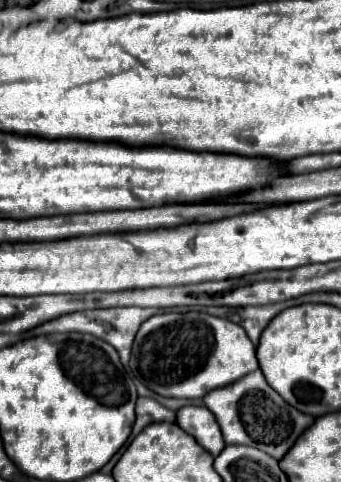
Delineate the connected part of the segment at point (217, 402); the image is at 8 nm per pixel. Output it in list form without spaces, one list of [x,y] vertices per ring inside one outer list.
[[[262,370],[242,376],[240,380],[224,388],[216,388],[208,392],[208,396],[202,398],[202,402],[216,416],[226,444],[254,446],[260,448],[262,452],[268,452],[276,460],[280,460],[292,448],[298,436],[314,422],[312,416],[292,408],[282,400],[280,394],[268,386]]]

